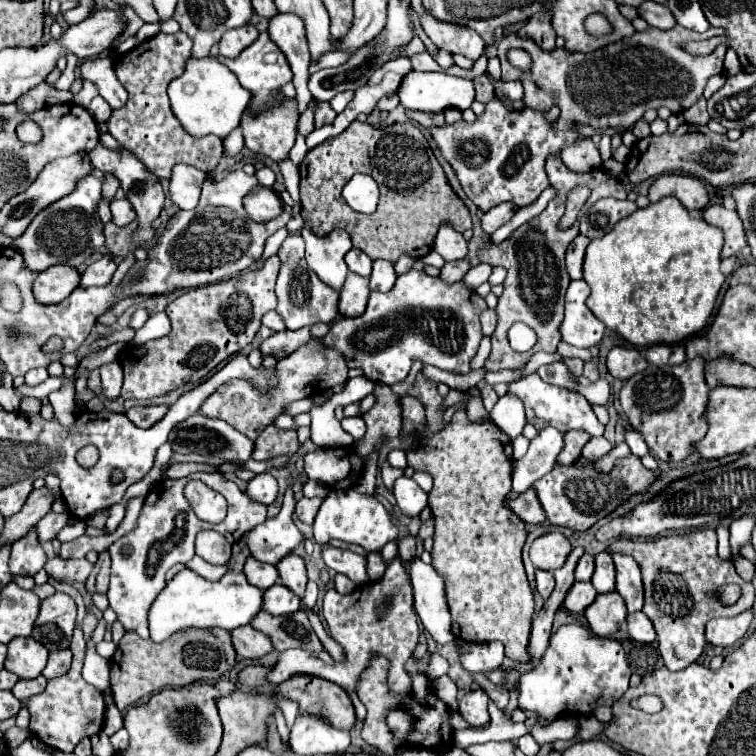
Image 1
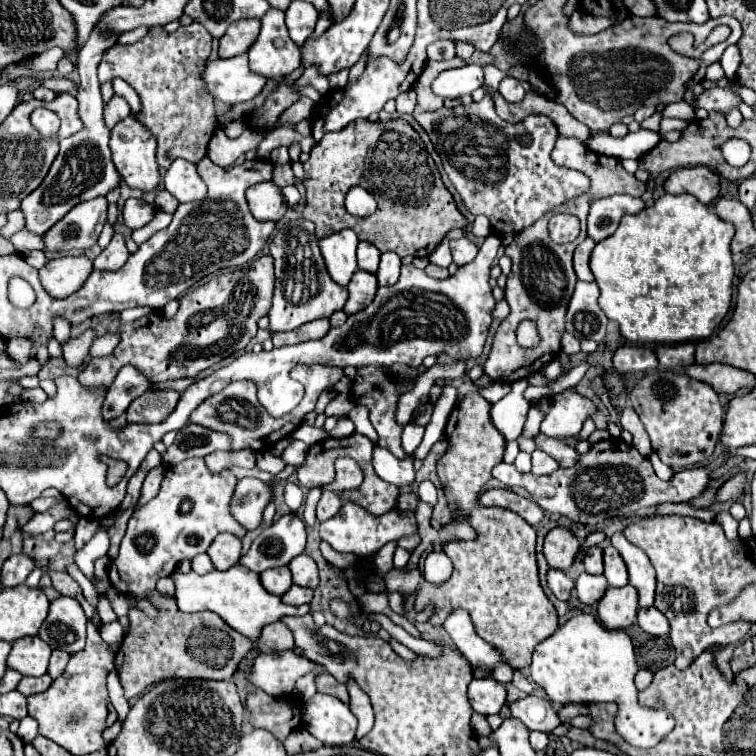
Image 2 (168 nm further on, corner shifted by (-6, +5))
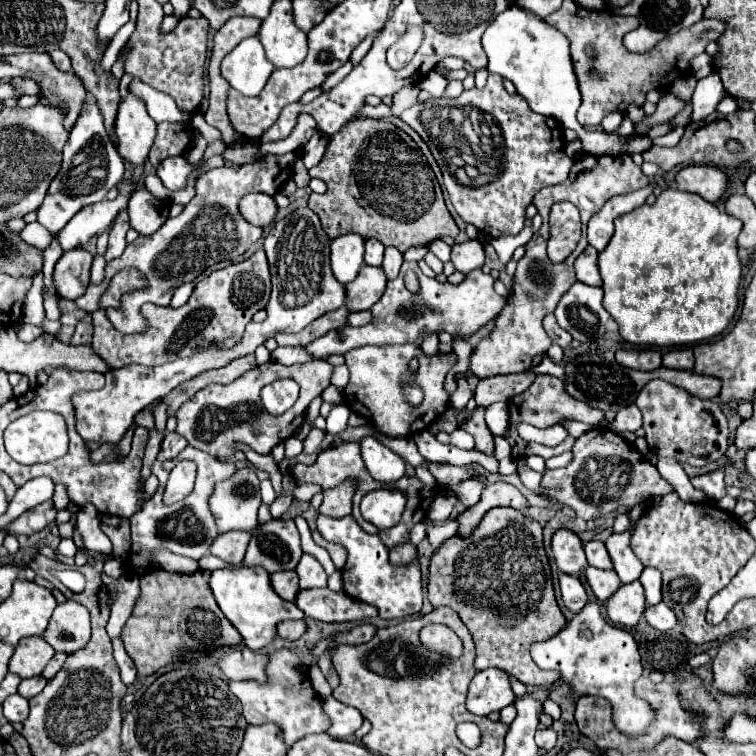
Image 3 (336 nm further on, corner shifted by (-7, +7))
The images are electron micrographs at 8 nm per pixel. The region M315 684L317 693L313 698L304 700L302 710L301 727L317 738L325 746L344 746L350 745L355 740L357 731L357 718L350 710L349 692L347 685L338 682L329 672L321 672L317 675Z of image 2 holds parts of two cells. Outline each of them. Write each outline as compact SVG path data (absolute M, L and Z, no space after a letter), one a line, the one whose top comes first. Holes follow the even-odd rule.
M321 672L321 674L317 675L315 684L317 686L317 692L338 697L344 704L349 703L347 685L338 682L338 680L330 675L329 672Z
M321 692L304 700L301 727L325 746L350 745L355 740L357 718L348 704Z

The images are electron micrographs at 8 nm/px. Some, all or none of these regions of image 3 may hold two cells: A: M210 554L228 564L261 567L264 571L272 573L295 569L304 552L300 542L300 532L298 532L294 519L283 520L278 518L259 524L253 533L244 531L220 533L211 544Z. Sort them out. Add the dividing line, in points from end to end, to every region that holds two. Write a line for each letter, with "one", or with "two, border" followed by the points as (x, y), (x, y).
A: two, border (252, 533), (241, 561), (242, 564)

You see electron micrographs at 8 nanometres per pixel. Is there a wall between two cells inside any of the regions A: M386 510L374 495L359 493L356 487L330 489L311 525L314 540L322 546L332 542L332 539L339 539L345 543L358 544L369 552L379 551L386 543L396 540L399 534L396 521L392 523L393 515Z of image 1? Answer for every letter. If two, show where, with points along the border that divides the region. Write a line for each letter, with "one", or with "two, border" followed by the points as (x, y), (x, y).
A: one

